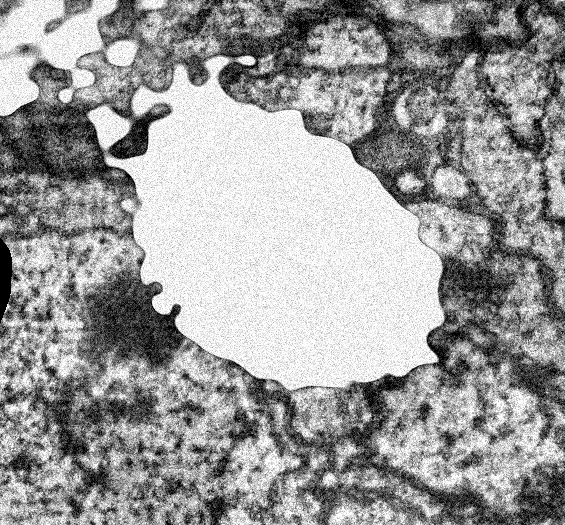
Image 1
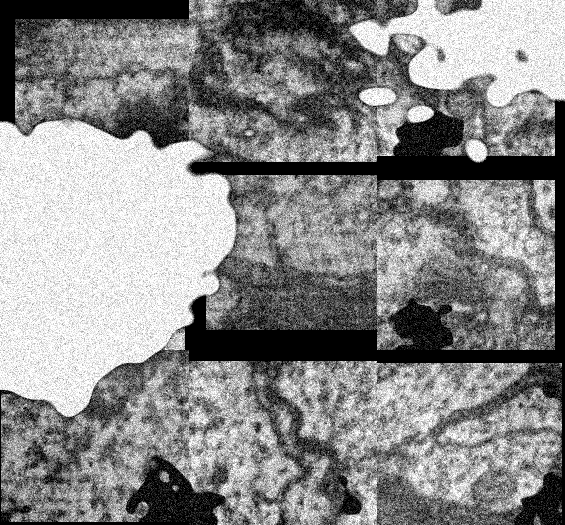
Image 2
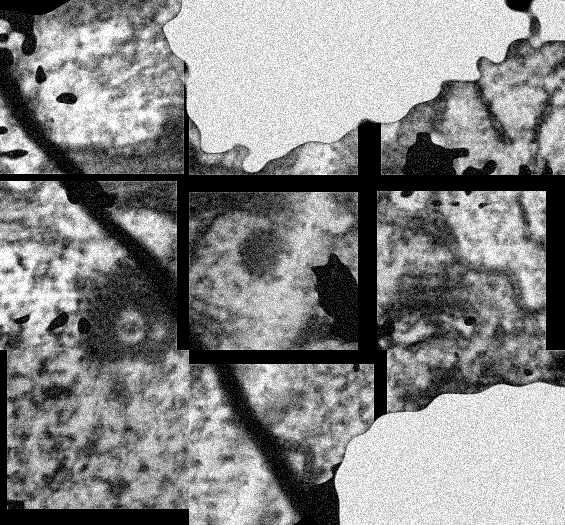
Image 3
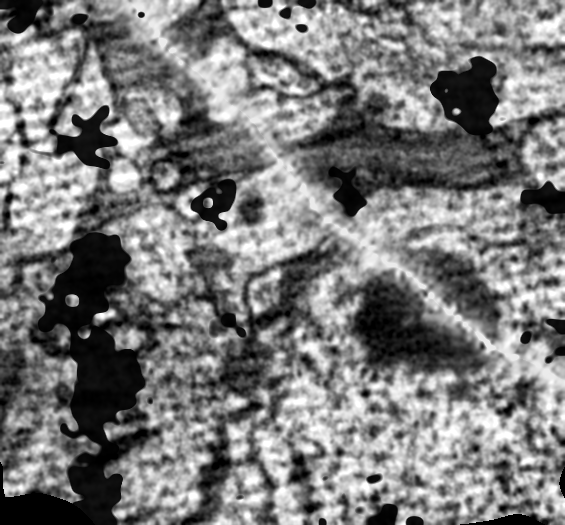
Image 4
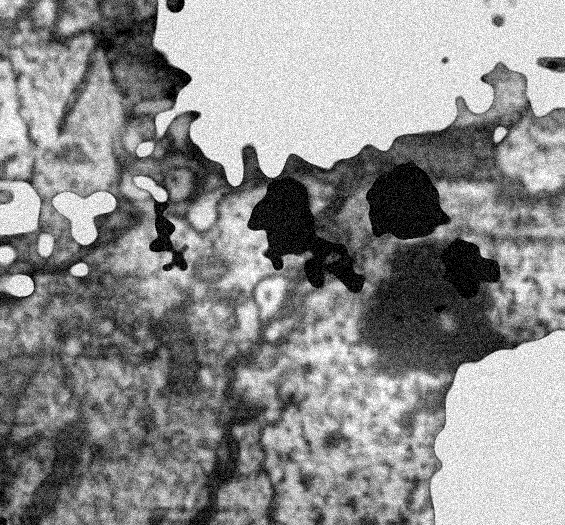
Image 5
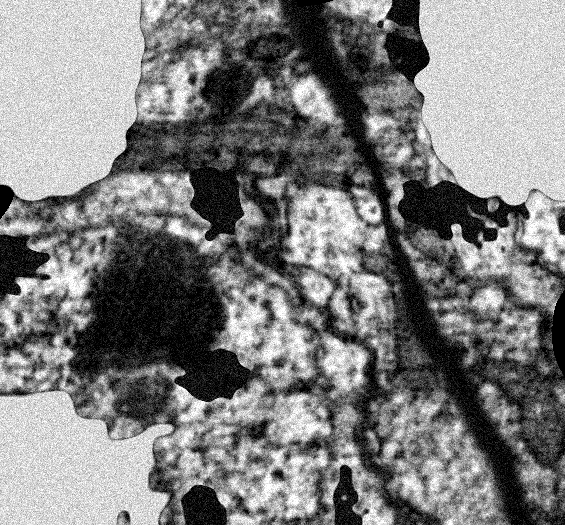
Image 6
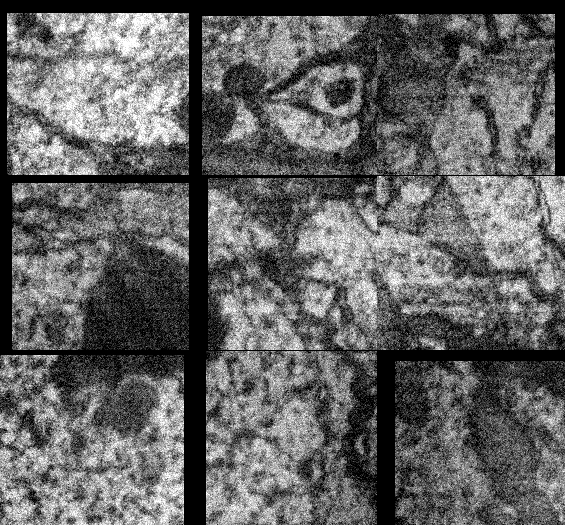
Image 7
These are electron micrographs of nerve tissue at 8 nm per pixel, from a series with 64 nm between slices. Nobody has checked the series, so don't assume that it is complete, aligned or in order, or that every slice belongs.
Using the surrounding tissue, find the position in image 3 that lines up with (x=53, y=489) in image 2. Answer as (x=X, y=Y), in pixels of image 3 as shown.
(x=63, y=484)

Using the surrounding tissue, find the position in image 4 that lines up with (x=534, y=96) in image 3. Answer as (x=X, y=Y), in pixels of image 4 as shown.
(x=21, y=82)

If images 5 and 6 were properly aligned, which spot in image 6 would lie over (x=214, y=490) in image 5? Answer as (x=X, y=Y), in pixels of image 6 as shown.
(x=379, y=478)

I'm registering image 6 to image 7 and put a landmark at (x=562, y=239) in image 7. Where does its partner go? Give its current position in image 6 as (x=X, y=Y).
(x=538, y=249)

